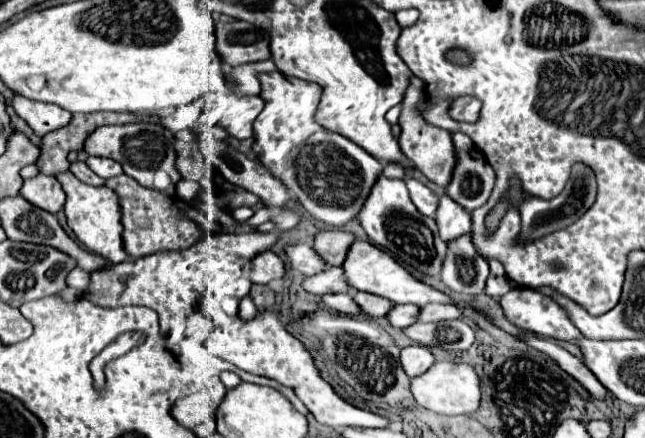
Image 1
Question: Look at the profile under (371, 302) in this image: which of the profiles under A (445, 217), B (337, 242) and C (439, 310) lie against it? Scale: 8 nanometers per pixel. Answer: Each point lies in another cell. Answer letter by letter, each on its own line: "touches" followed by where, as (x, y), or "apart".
A: apart
B: apart
C: apart

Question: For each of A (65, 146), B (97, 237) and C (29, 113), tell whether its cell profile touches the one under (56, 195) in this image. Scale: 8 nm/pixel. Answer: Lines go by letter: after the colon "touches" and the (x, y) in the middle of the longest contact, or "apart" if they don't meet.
A: touches (46, 174)
B: touches (62, 188)
C: apart

